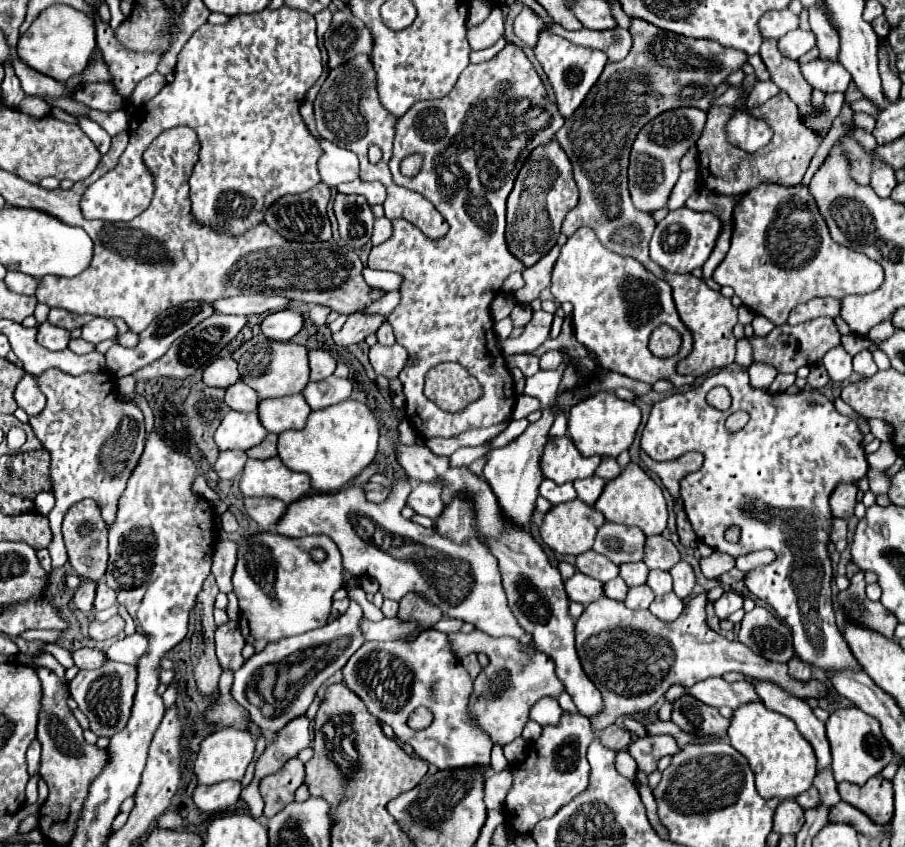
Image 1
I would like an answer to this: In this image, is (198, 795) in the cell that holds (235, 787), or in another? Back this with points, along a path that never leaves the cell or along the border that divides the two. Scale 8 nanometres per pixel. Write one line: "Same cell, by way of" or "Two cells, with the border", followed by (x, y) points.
Same cell, by way of (200, 796)

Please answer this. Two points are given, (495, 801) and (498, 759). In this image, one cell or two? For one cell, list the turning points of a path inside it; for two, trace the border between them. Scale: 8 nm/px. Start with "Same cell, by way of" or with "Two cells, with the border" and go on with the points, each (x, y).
Two cells, with the border (491, 772), (502, 772), (503, 770), (506, 770), (508, 767), (510, 767)

